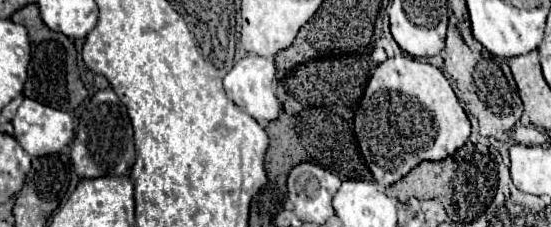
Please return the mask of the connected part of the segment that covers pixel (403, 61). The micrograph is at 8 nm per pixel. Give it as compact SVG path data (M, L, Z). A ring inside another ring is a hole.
M398 55L398 57L386 59L382 65L376 67L364 91L362 107L354 117L354 133L374 179L380 185L394 185L404 175L408 175L408 171L412 171L418 163L440 161L450 157L456 149L460 149L470 137L470 121L462 105L458 105L458 97L440 69L420 59Z

